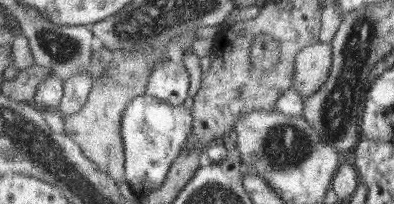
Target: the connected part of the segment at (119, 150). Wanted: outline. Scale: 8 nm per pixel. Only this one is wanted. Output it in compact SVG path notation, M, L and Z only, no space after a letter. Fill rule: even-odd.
M205 27L205 29L192 29L184 31L180 37L166 45L158 45L152 51L126 51L119 49L115 51L114 61L109 64L104 76L95 80L94 86L90 91L90 96L83 106L83 110L68 117L67 133L73 135L73 140L85 149L85 155L93 163L96 163L99 170L109 174L115 182L127 182L125 177L125 145L123 138L123 117L125 110L135 97L146 93L149 83L149 76L154 71L159 62L169 60L167 57L167 47L178 45L184 51L193 43L195 37L215 37L219 33L217 27ZM85 139L85 141L83 141Z

